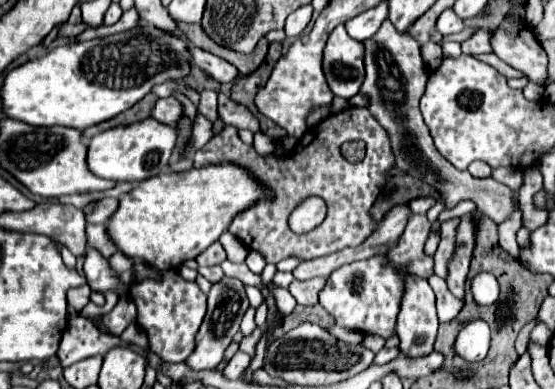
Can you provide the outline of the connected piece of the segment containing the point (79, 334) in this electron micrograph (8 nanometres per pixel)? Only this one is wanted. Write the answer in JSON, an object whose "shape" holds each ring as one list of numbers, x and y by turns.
{"shape":[[77,315,67,325,67,331,61,339,61,347,57,351,57,357,61,359,61,367,65,368,81,359,93,357,93,355,105,355,109,349,115,349,115,347,131,347,135,353,139,353,147,359,147,351,143,347,123,341,121,337,101,333,87,317]]}

